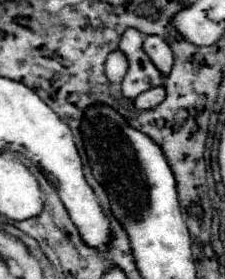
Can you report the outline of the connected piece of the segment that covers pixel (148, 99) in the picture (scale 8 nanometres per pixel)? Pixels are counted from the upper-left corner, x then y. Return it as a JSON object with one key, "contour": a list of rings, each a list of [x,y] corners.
{"contour":[[[156,87],[156,89],[144,91],[144,93],[140,93],[140,95],[134,99],[136,107],[140,107],[140,109],[152,109],[152,107],[160,105],[162,101],[164,101],[164,87]]]}

